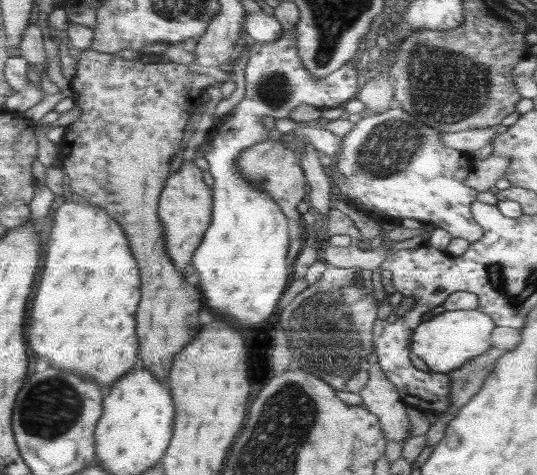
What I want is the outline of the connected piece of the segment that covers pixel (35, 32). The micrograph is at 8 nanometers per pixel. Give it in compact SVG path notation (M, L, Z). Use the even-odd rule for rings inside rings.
M36 22L30 23L28 24L28 28L24 30L24 34L22 34L19 46L20 57L26 59L31 71L30 74L37 81L40 80L40 72L47 68L47 57L42 40L43 35L44 33L42 33L41 28Z

